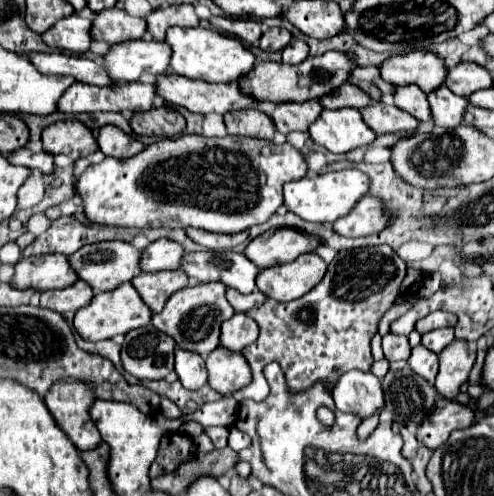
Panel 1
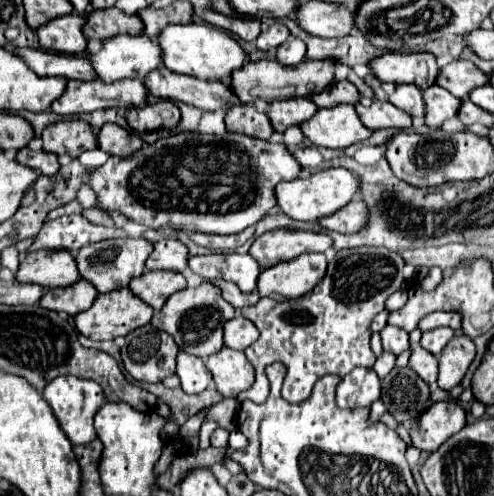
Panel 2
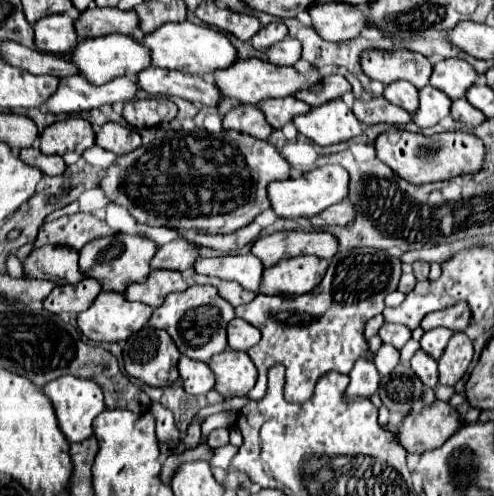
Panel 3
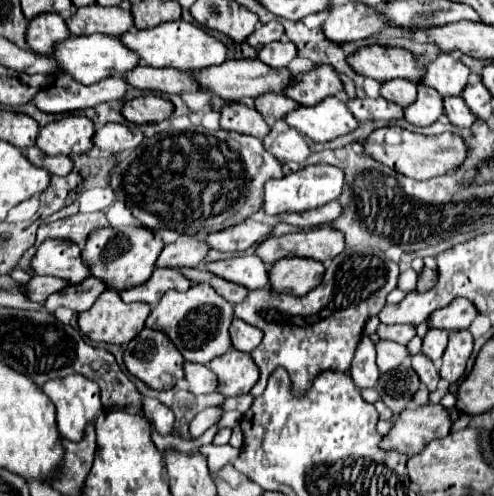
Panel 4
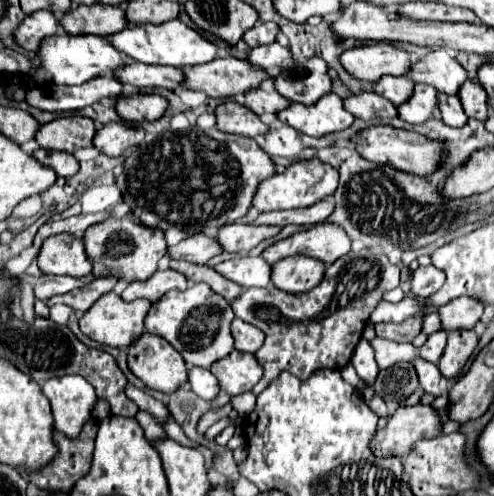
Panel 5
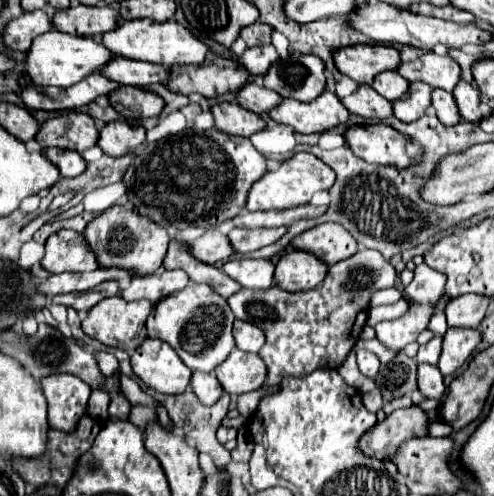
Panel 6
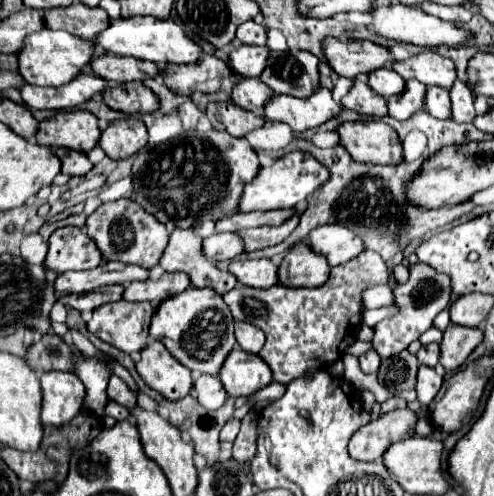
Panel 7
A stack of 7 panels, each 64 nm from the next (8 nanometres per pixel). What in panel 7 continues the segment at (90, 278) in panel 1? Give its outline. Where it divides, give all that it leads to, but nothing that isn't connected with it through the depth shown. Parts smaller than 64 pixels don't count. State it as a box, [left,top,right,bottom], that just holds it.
[86,198,170,270]

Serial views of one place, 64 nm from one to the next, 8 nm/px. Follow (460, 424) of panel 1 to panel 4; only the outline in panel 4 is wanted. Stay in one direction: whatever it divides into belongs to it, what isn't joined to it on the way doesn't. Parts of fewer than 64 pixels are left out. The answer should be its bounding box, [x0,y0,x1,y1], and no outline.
[382,404,452,456]

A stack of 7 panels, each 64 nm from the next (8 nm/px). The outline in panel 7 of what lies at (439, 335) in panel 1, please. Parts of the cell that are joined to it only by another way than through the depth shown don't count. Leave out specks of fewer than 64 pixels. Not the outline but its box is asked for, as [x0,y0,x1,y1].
[416,342,440,366]

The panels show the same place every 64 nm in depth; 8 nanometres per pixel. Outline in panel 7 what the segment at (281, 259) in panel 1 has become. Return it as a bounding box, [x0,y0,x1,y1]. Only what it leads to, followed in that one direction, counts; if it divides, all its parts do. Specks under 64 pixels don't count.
[306,224,364,266]

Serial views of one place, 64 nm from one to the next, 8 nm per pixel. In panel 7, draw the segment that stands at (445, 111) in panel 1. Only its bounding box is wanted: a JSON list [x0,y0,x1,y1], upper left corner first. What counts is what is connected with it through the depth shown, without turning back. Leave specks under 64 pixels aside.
[388,80,426,120]

